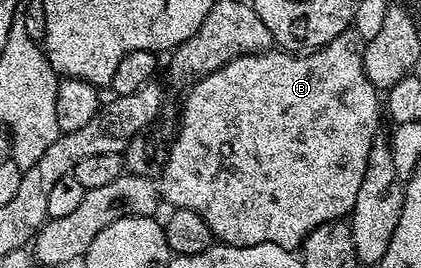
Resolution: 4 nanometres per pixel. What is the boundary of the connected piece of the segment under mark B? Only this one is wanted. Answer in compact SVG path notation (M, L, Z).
M349 34L337 35L331 43L325 43L316 51L309 53L291 53L285 49L267 49L254 55L238 55L225 63L220 69L208 73L200 82L185 92L186 100L182 103L182 120L178 123L178 132L174 135L174 144L169 144L166 164L160 176L160 199L163 204L170 203L171 208L192 209L208 221L215 240L227 247L260 245L271 243L291 249L301 248L302 242L316 229L328 221L345 220L356 205L356 193L364 181L364 169L368 169L368 149L372 149L379 134L378 122L382 119L382 107L378 104L379 88L368 81L364 71L362 47L357 38Z

